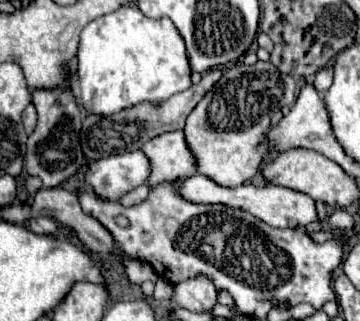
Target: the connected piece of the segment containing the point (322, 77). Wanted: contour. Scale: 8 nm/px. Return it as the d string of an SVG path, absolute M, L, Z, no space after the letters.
M335 58L331 60L331 64L329 66L325 66L325 68L321 68L317 74L315 74L315 84L317 84L317 90L319 92L325 92L331 84L333 84L333 66L335 66Z

